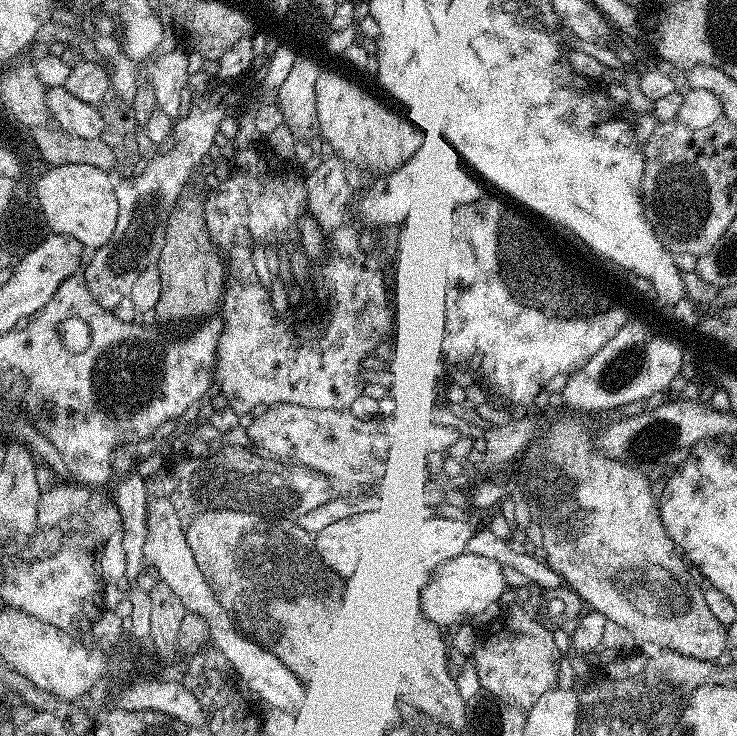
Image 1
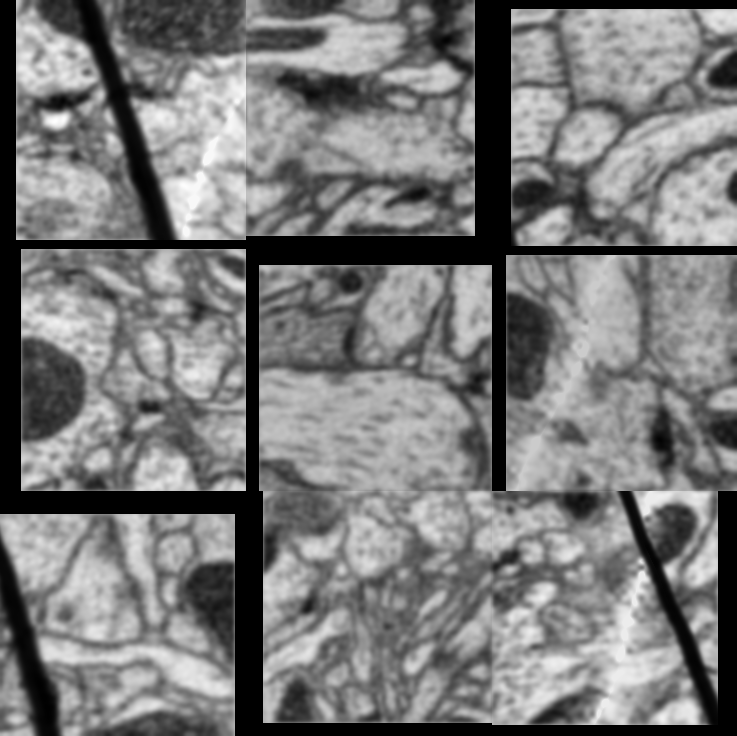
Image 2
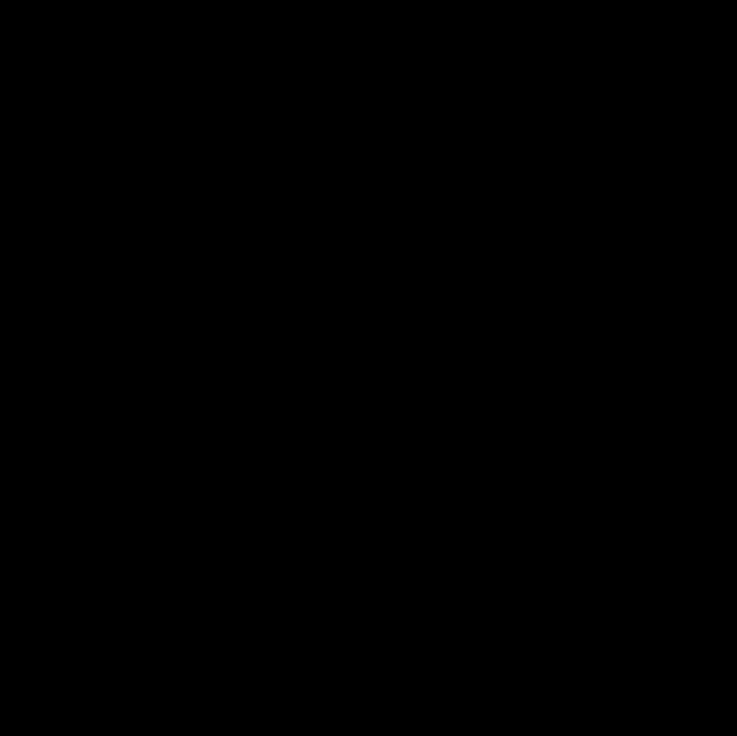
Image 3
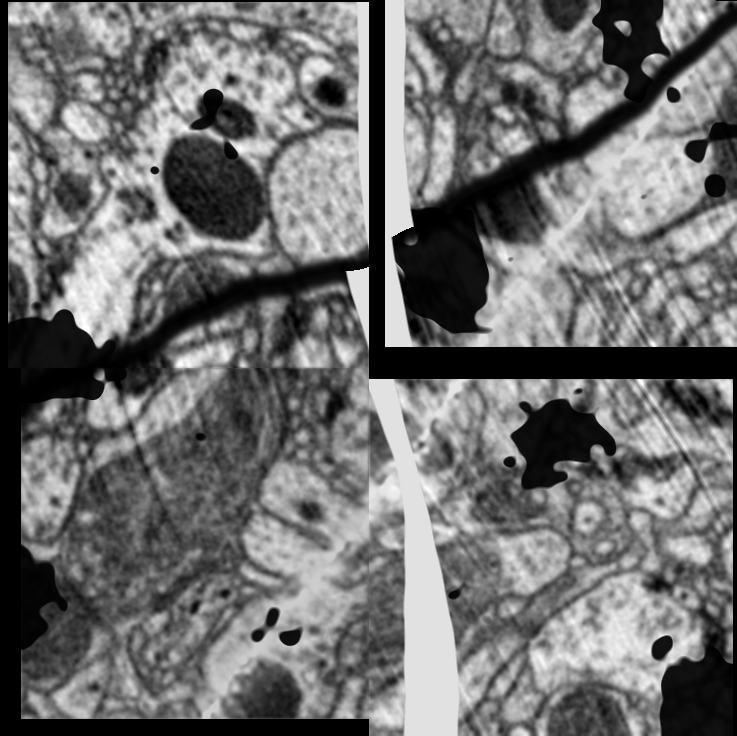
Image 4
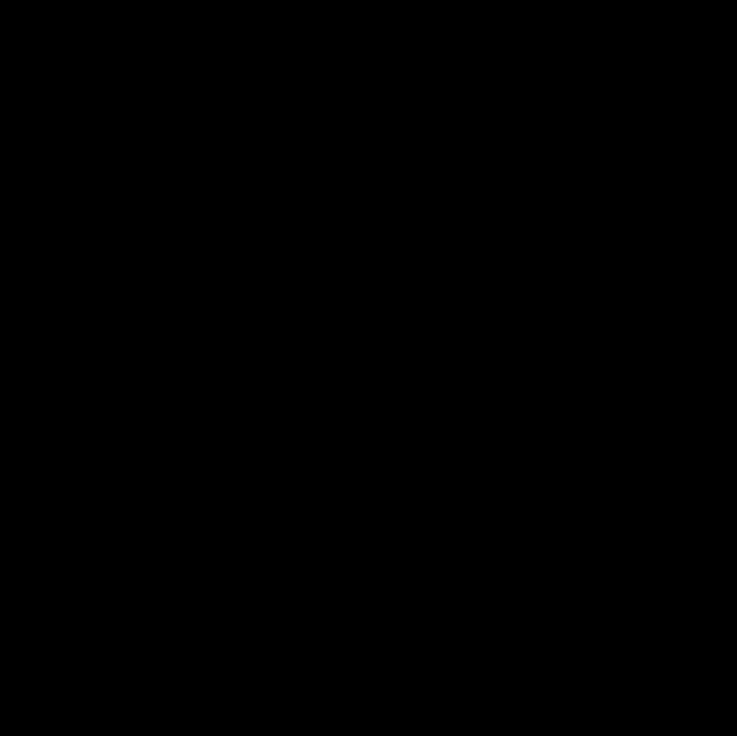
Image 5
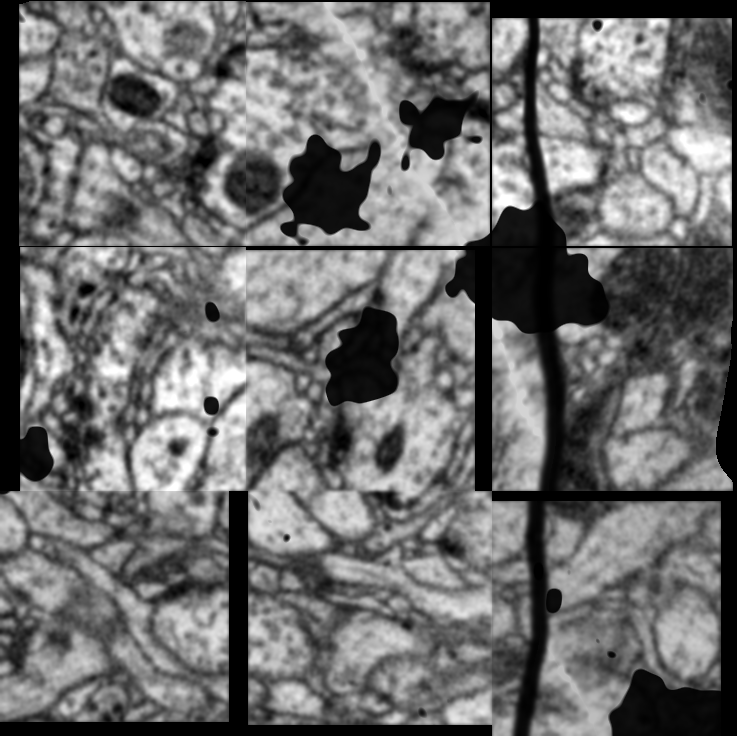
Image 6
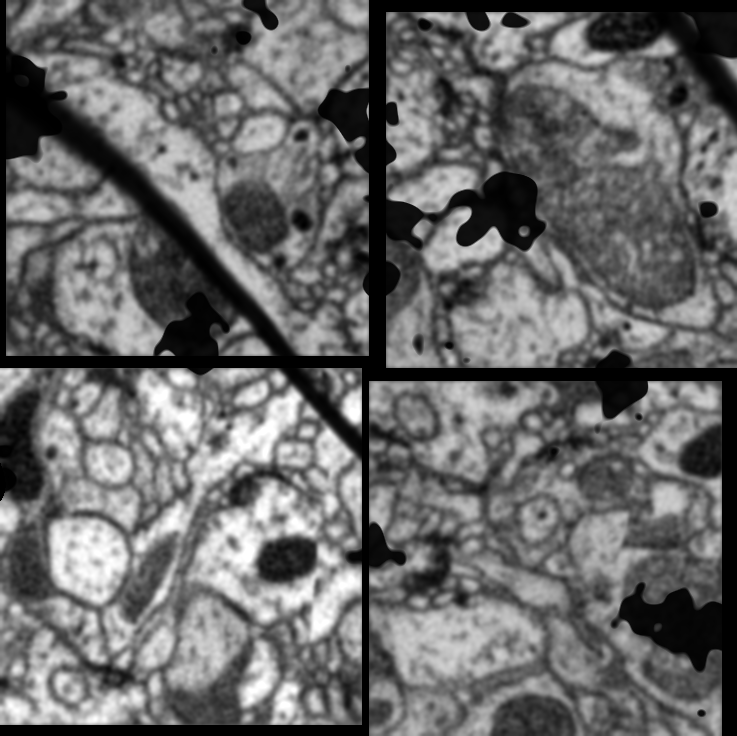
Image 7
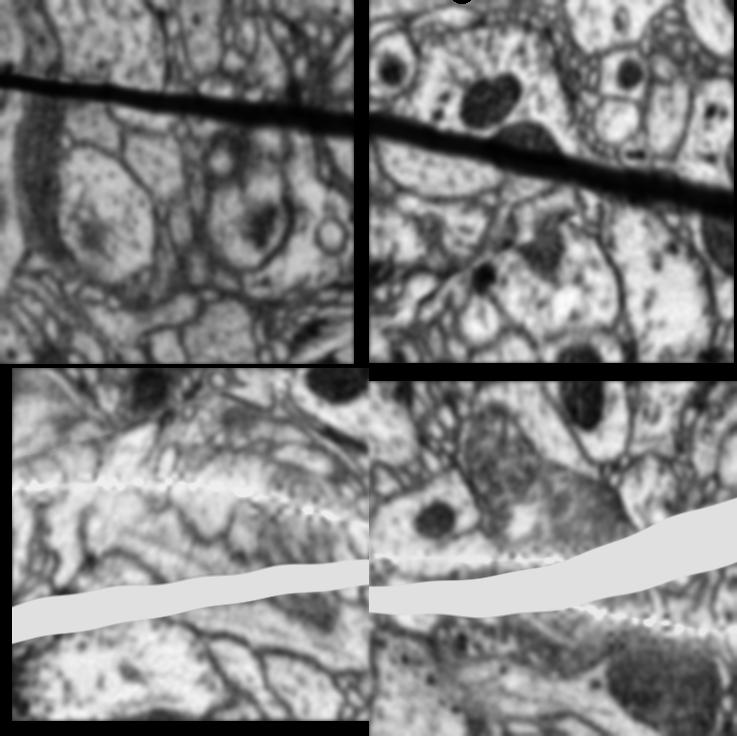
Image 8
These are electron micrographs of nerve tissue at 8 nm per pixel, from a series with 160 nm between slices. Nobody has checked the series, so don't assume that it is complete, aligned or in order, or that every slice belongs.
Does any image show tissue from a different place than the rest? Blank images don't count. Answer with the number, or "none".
2

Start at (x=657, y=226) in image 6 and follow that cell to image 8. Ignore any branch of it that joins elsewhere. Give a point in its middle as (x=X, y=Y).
(x=87, y=121)

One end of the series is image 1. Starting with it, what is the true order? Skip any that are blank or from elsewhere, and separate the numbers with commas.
1, 7, 4, 8, 6

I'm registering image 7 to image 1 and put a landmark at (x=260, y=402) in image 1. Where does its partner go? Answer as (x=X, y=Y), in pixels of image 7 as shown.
(x=651, y=418)

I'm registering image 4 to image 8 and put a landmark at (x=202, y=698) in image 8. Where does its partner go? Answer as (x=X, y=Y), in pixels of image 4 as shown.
(x=543, y=691)

